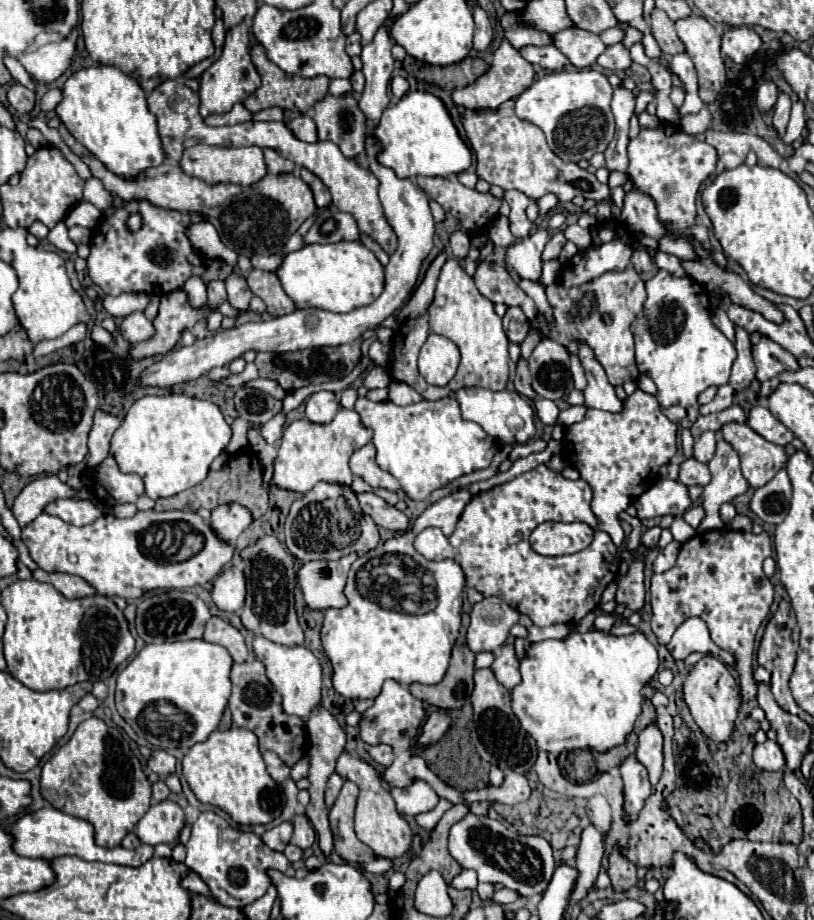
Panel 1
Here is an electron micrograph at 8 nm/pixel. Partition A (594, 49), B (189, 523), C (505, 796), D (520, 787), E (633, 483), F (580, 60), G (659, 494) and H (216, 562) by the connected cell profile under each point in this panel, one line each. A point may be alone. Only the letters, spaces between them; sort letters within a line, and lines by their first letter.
A F
B H
C D
E
G

